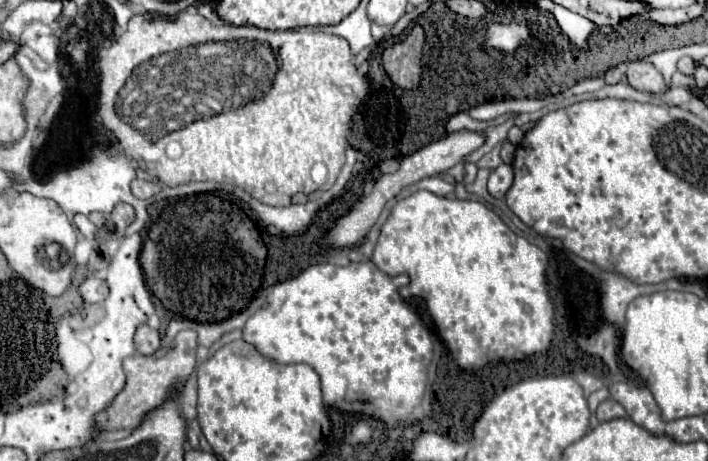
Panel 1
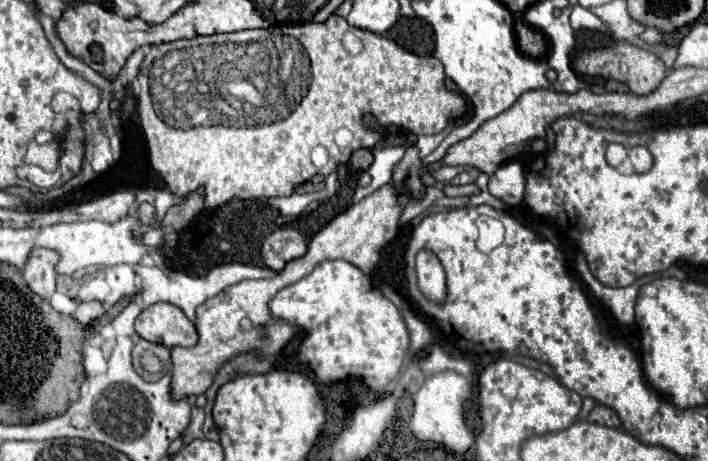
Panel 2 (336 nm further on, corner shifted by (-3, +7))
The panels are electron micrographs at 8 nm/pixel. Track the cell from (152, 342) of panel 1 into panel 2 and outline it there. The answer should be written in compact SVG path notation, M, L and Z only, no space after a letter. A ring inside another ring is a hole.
M167 302L145 308L135 320L135 330L141 338L165 346L193 346L199 340L195 324L181 308Z

